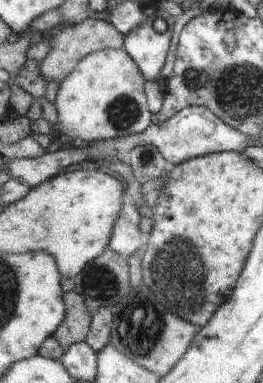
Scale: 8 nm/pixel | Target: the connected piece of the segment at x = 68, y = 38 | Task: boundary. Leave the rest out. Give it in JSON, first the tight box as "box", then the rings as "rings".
{"box":[40,19,125,81],"rings":[[[85,19],[78,24],[70,24],[69,27],[63,26],[61,31],[56,29],[48,34],[51,49],[47,57],[40,61],[41,75],[50,81],[63,81],[89,54],[104,49],[121,49],[124,47],[125,34],[119,28],[113,27],[108,20]]]}

